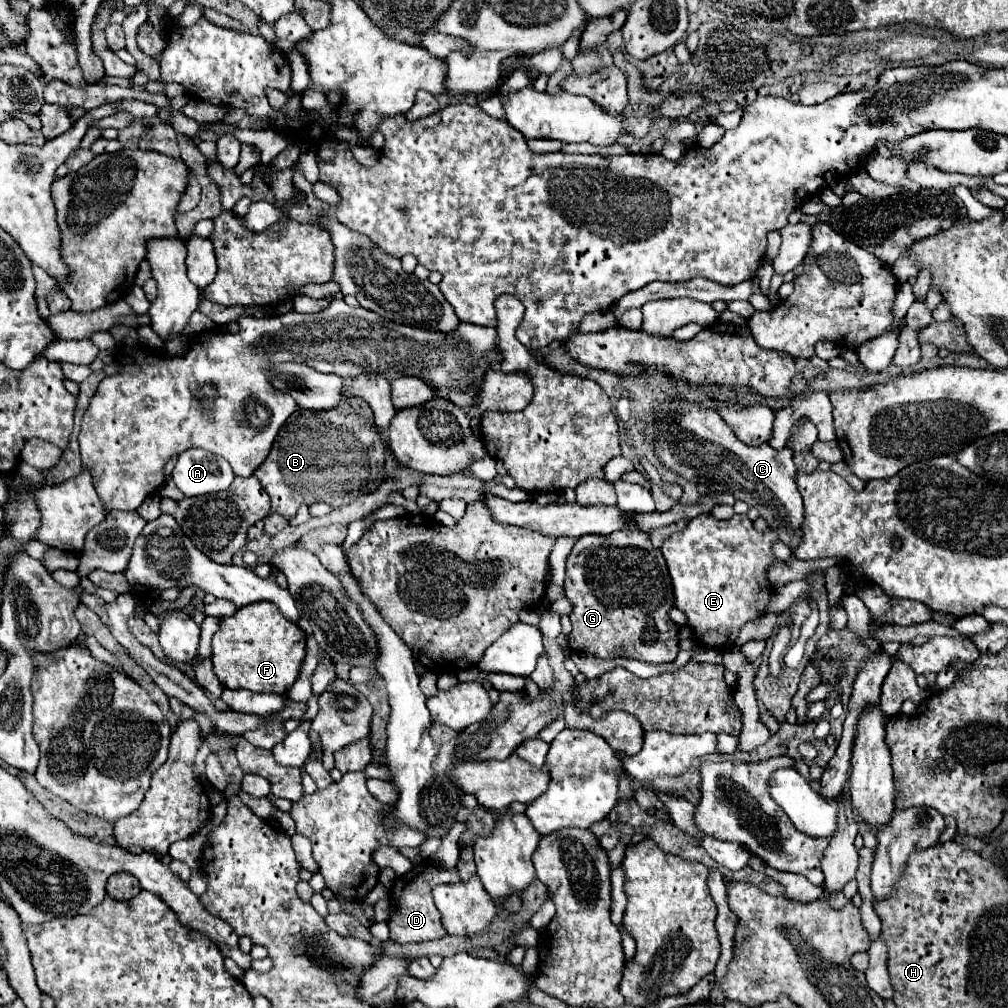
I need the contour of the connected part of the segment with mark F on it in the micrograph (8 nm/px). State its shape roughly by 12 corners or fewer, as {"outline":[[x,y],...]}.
{"outline":[[242,607],[212,637],[228,689],[284,695],[306,655],[278,607]]}

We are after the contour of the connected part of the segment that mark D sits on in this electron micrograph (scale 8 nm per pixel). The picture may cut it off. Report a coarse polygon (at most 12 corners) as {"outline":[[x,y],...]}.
{"outline":[[432,861],[396,877],[390,939],[446,935],[432,889],[458,883],[458,869]]}

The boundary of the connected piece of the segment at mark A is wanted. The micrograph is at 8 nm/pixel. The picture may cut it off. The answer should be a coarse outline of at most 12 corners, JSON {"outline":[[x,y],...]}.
{"outline":[[204,449],[178,455],[170,479],[186,497],[230,489],[226,459]]}

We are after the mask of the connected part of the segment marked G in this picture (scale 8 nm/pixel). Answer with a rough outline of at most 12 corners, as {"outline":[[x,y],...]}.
{"outline":[[640,531],[580,537],[566,561],[576,653],[670,663],[678,625]]}

